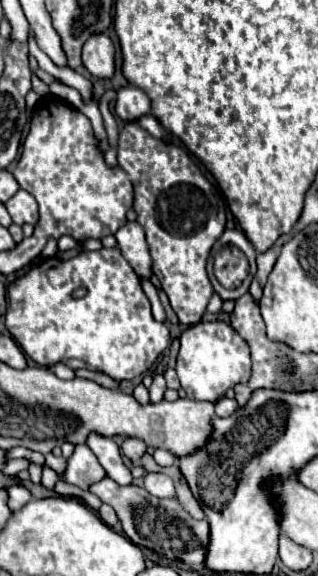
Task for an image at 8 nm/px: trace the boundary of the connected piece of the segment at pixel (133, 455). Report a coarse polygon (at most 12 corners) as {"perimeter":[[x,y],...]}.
{"perimeter":[[125,438],[121,452],[137,462],[145,454],[143,440]]}

